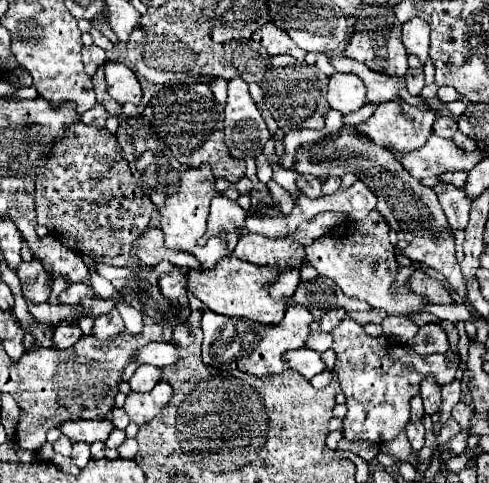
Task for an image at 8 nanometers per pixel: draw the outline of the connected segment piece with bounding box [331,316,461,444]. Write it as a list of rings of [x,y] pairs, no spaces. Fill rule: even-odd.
[[[345,316],[331,334],[335,338],[333,350],[337,354],[335,372],[347,398],[347,416],[343,420],[343,436],[347,440],[383,444],[397,438],[409,422],[409,400],[419,394],[421,382],[427,376],[433,376],[439,386],[445,386],[455,380],[455,372],[461,362],[459,354],[453,350],[433,356],[419,356],[415,350],[403,348],[405,344],[387,336],[373,338],[365,334],[363,326],[353,322],[349,316]]]

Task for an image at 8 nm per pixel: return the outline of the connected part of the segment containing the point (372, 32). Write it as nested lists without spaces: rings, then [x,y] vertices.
[[[367,2],[357,12],[357,22],[353,26],[351,38],[343,52],[347,58],[363,62],[369,70],[381,72],[387,76],[405,76],[407,70],[407,52],[401,42],[401,22],[397,20],[391,6],[381,6],[375,2]]]

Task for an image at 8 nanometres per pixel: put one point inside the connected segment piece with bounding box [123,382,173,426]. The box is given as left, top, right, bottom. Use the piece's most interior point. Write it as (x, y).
(140, 408)

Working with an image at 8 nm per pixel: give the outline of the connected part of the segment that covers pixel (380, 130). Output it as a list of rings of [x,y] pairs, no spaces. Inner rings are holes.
[[[383,102],[381,106],[375,108],[373,116],[367,122],[359,124],[355,130],[373,140],[377,146],[397,152],[411,152],[427,142],[429,134],[433,132],[433,122],[435,122],[435,112],[429,108],[417,108],[417,106],[413,108],[405,102]]]

